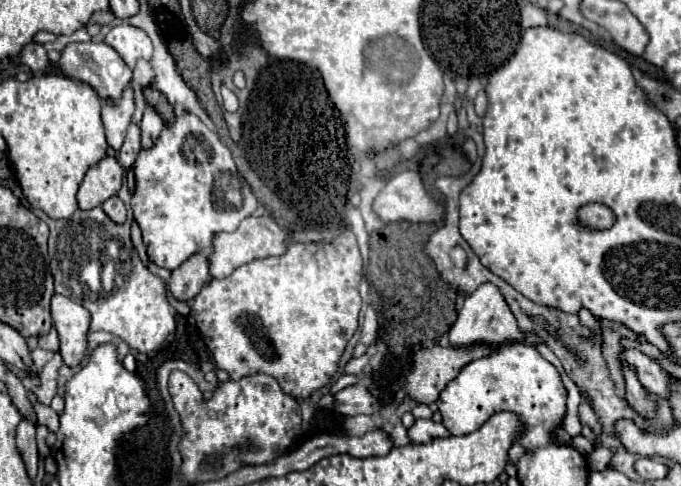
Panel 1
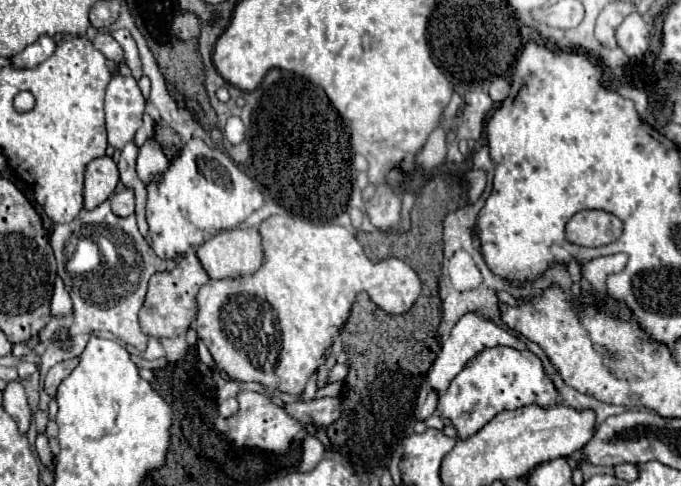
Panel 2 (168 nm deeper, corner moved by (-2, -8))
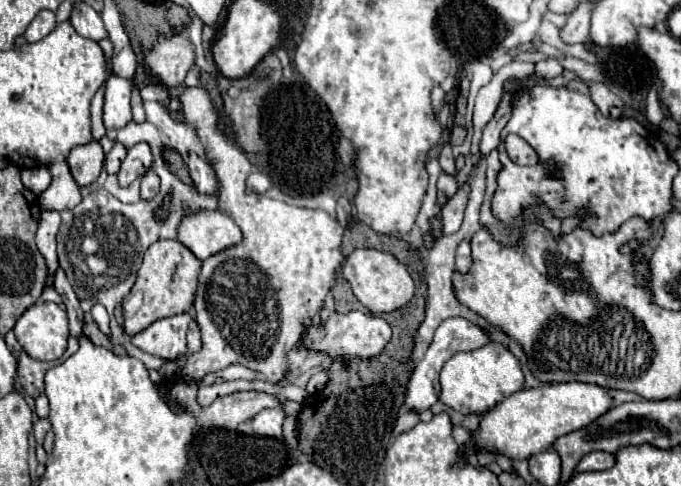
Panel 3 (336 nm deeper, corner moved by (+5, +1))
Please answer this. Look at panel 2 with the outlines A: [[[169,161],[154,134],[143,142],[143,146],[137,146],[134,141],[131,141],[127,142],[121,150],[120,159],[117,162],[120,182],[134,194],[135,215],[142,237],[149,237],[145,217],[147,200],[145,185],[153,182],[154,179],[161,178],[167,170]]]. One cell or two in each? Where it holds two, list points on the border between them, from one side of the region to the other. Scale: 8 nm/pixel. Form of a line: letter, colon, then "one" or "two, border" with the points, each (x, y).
A: two, border (139, 146), (136, 156), (136, 173), (144, 185)

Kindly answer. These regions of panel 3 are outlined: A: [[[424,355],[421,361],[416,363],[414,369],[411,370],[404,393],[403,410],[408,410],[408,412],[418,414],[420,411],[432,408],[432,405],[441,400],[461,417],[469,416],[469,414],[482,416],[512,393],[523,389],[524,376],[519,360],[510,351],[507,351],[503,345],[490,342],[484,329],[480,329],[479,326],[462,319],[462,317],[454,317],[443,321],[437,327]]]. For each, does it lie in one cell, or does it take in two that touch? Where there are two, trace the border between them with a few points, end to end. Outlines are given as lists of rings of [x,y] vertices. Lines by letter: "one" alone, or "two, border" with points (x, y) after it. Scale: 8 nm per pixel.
A: two, border (490, 342), (477, 348), (455, 352), (442, 365), (439, 371), (439, 399)

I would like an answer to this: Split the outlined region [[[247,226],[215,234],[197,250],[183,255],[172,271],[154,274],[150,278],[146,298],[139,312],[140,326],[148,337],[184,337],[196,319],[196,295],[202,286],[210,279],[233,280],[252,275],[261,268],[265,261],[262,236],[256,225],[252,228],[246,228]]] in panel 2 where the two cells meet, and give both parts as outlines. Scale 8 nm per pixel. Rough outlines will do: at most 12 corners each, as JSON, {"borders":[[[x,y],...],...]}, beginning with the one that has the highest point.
{"borders":[[[253,225],[215,234],[196,250],[208,277],[254,274],[265,255]],[[196,250],[150,278],[139,323],[184,337],[210,279]]]}

